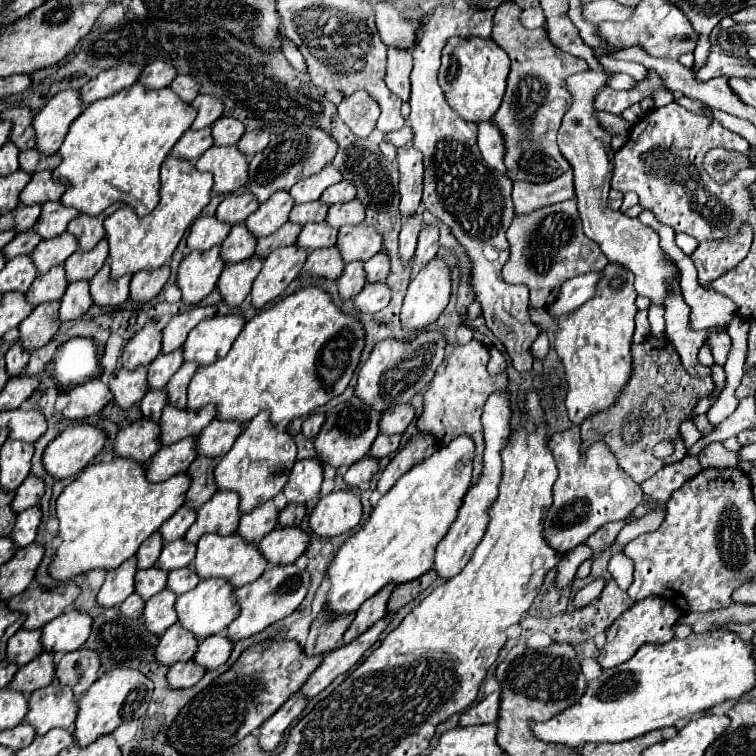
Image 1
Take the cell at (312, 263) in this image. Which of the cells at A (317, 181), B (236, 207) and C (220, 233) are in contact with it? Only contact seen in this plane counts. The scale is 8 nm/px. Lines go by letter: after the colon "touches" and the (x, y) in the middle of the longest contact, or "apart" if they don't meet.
A: apart
B: apart
C: apart

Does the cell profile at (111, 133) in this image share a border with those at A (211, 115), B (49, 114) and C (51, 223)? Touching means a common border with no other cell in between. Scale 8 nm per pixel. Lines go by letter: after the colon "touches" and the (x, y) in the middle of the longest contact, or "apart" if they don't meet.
A: touches (195, 114)
B: touches (68, 129)
C: touches (69, 206)

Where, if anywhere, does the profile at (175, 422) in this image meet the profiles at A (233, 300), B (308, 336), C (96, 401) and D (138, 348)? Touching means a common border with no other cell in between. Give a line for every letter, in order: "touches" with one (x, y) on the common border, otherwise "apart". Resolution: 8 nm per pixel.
A: apart
B: touches (202, 409)
C: apart
D: apart

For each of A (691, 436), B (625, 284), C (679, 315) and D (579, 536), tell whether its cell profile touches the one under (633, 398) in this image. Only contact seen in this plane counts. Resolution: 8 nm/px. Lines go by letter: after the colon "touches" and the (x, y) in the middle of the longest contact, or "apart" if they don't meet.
A: touches (678, 432)
B: touches (619, 392)
C: touches (681, 362)
D: touches (612, 450)

